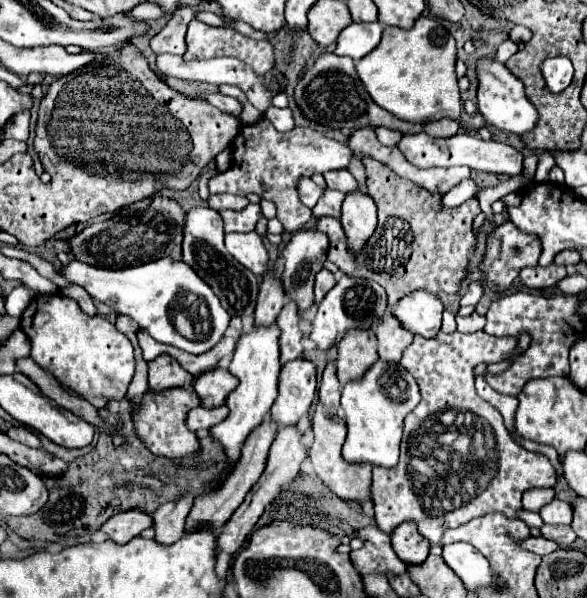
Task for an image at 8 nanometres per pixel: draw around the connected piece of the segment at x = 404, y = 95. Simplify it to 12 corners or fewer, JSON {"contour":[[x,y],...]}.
{"contour":[[437,18],[385,26],[355,68],[415,124],[463,124],[455,38]]}

